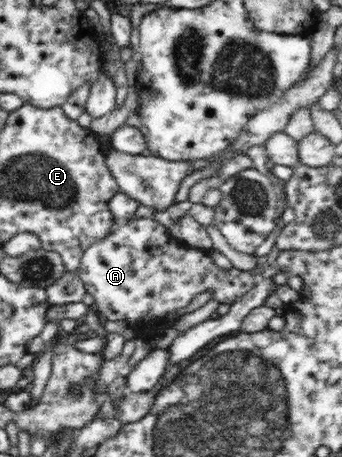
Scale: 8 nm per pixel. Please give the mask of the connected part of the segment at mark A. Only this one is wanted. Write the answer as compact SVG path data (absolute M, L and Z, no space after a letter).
M138 218L134 224L120 226L112 232L112 236L106 236L102 241L91 245L82 256L80 266L76 270L77 277L85 284L85 289L92 296L92 303L96 304L96 311L102 321L126 321L128 325L136 329L135 338L157 338L163 323L167 323L166 315L189 306L202 292L213 290L214 297L220 303L236 303L257 282L252 275L252 270L233 268L231 271L214 268L214 262L210 256L206 256L204 250L198 248L184 248L172 238L169 230L154 219Z

